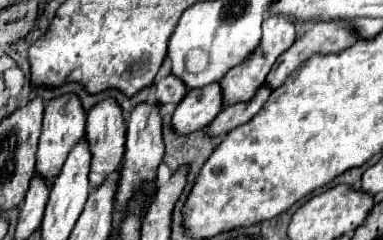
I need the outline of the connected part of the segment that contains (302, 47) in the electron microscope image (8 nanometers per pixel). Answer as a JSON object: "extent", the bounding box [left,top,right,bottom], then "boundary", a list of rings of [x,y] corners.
{"extent":[267,21,359,89],"boundary":[[[349,21],[317,23],[311,27],[309,33],[297,39],[283,55],[279,55],[275,67],[267,75],[267,83],[273,89],[277,89],[313,53],[337,53],[341,49],[351,47],[355,41],[359,41],[359,35],[351,31]]]}

